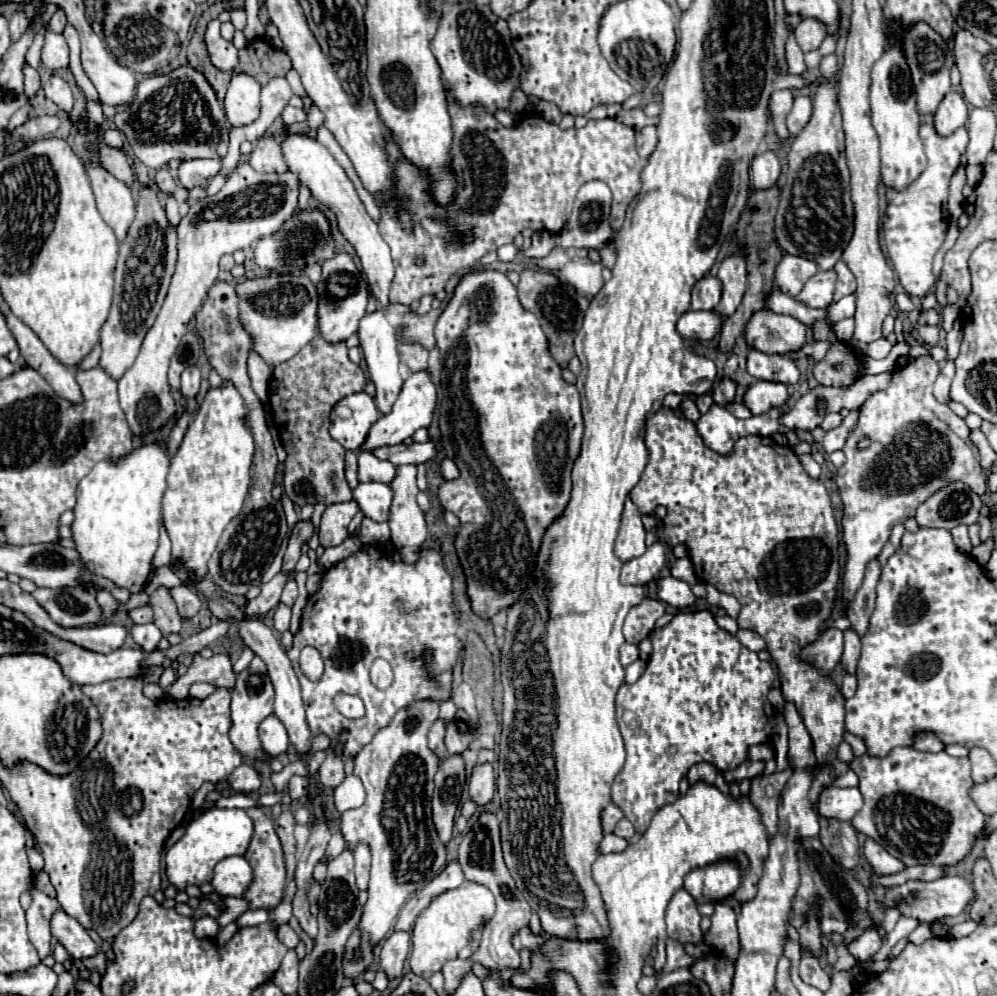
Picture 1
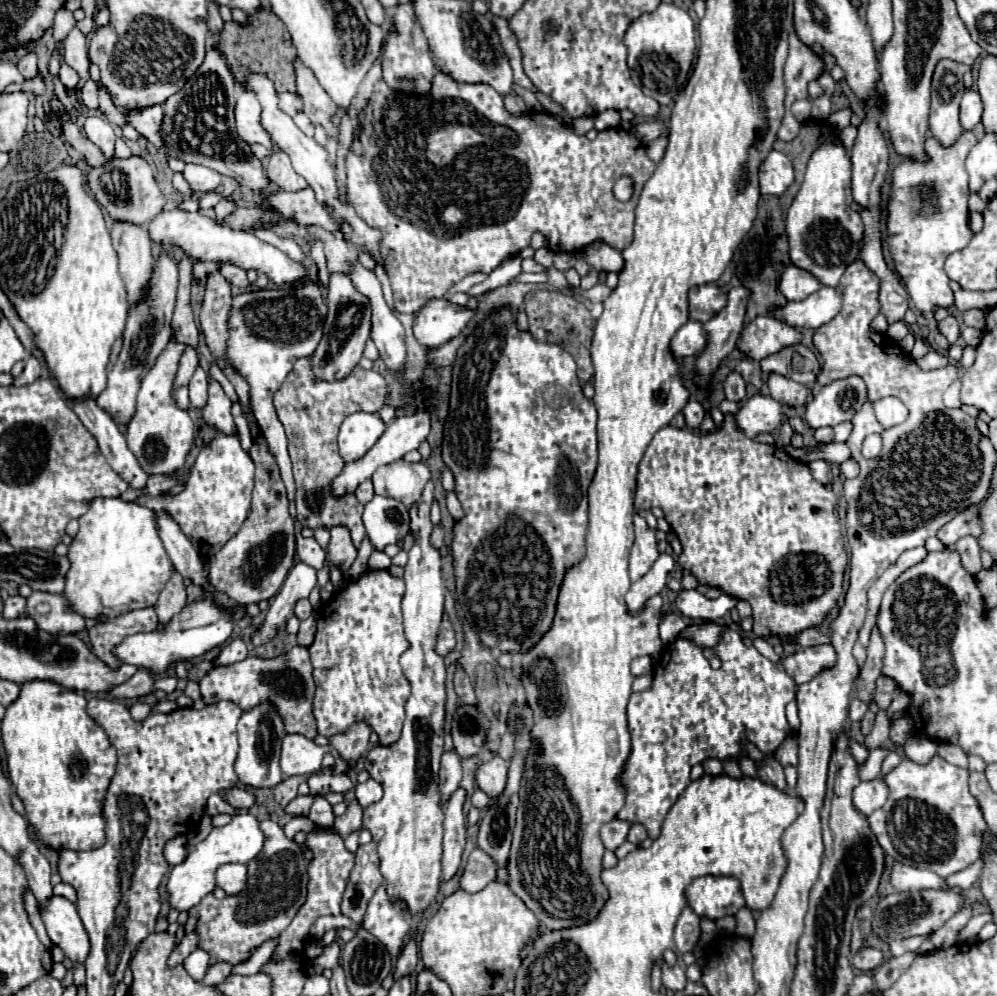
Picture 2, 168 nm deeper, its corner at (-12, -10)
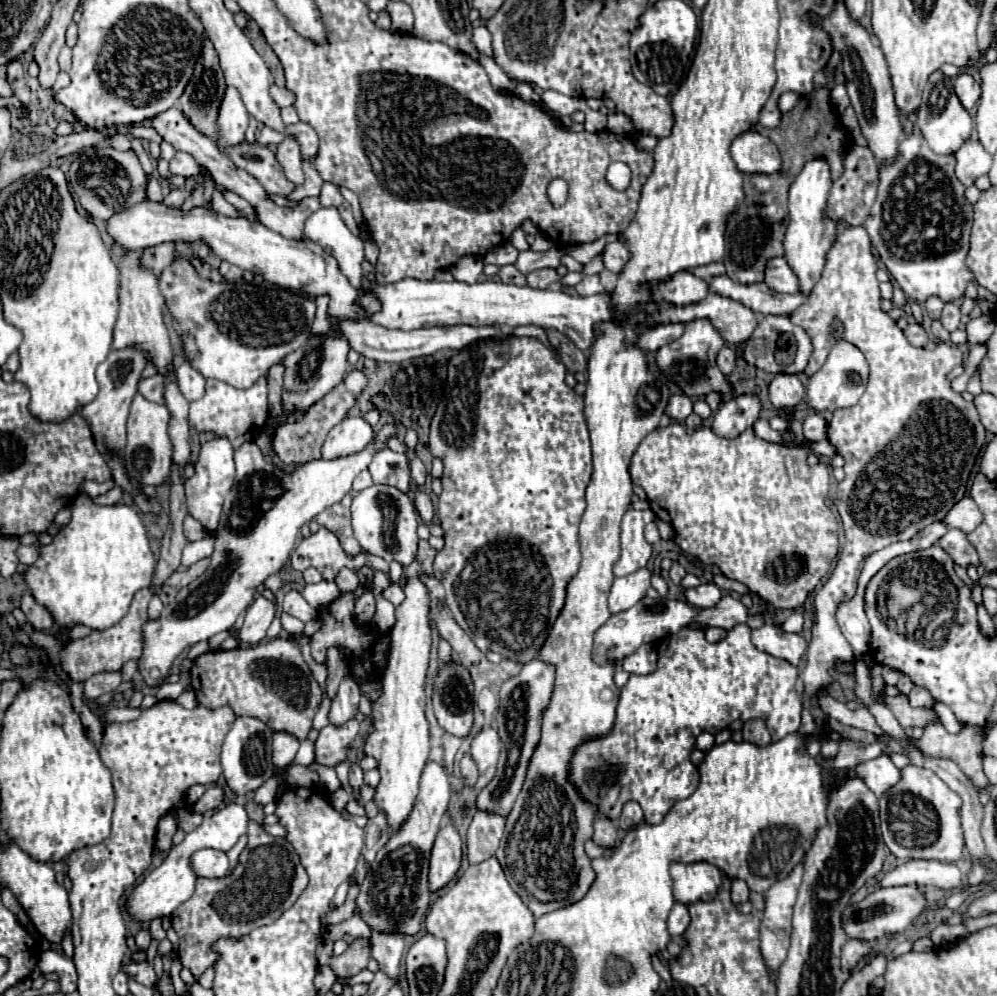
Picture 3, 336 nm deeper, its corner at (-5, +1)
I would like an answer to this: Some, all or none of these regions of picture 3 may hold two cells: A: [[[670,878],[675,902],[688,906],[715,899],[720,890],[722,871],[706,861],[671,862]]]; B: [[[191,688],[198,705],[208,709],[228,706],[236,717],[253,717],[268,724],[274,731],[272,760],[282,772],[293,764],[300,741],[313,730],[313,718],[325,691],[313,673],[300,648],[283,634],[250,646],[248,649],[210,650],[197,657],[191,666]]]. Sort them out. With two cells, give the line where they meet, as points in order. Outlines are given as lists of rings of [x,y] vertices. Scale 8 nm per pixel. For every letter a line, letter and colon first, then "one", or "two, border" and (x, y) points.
A: one
B: two, border (274, 732), (287, 731), (299, 742)

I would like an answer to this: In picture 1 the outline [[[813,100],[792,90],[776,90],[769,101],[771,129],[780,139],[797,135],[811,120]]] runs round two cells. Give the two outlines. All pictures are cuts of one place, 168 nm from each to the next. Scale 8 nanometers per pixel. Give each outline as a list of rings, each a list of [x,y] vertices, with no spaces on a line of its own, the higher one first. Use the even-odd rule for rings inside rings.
[[[776,90],[769,101],[769,119],[771,121],[771,129],[780,139],[789,137],[786,119],[792,108],[795,92],[792,90]]]
[[[795,94],[792,108],[787,116],[786,124],[789,135],[797,135],[811,120],[813,100],[809,96]]]

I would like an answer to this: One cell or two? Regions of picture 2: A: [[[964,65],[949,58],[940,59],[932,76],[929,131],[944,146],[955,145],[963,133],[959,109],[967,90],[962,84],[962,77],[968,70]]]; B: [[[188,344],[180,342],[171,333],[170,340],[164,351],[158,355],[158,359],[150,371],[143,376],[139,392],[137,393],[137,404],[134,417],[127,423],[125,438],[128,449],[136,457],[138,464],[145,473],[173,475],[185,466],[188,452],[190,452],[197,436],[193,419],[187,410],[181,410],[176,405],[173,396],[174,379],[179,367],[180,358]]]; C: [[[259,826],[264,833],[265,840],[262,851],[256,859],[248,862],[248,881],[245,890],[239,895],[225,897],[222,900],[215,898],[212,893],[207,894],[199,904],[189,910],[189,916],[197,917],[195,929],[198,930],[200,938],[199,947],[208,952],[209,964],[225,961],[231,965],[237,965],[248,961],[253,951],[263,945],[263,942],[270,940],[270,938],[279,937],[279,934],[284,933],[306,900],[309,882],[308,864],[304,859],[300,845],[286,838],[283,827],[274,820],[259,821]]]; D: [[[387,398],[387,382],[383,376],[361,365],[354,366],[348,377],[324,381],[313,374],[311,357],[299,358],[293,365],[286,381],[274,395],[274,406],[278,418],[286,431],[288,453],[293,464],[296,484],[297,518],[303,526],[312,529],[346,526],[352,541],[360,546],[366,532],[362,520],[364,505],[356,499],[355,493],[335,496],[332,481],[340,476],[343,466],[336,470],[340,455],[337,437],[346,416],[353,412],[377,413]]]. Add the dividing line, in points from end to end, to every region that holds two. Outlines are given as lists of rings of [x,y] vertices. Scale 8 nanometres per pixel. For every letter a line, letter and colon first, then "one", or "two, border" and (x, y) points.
A: one
B: one
C: one
D: one

